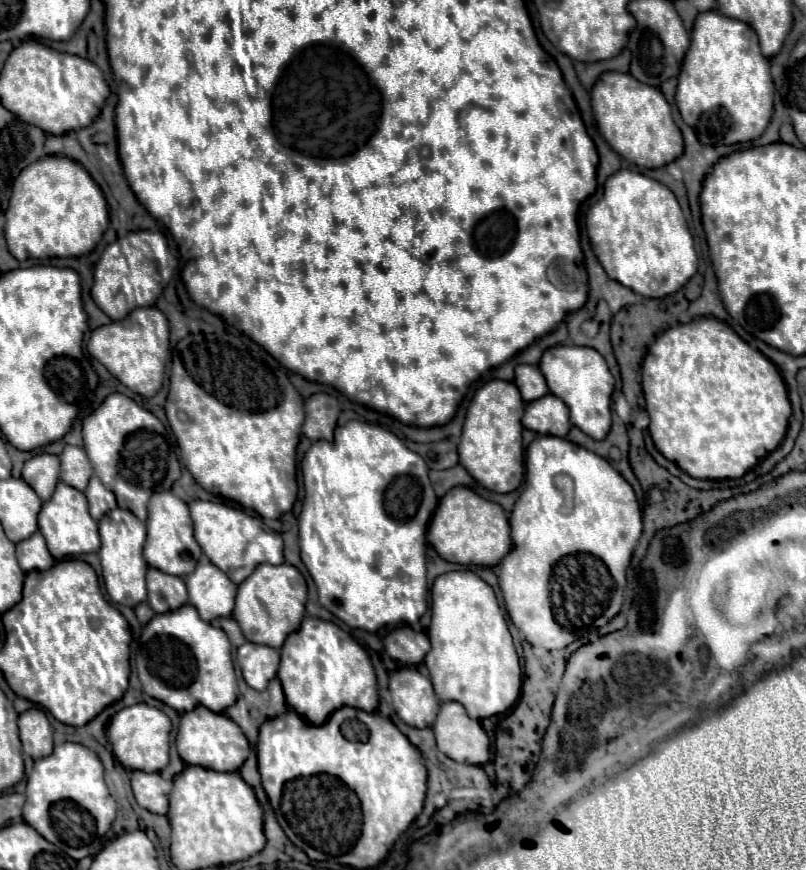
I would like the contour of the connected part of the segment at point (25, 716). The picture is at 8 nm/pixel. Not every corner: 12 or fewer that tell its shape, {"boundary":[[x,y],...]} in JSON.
{"boundary":[[39,708],[19,714],[23,752],[53,752],[53,728]]}

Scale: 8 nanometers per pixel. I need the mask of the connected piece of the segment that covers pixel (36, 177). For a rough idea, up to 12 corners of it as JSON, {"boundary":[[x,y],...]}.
{"boundary":[[45,156],[13,182],[17,260],[83,256],[109,226],[83,166]]}

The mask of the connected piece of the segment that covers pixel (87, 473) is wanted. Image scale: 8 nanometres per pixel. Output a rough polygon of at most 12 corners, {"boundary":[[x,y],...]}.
{"boundary":[[65,446],[61,480],[85,490],[93,474],[85,450]]}

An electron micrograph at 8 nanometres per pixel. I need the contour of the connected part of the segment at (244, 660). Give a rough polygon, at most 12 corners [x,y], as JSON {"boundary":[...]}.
{"boundary":[[245,642],[237,662],[245,682],[265,690],[279,668],[279,652]]}

